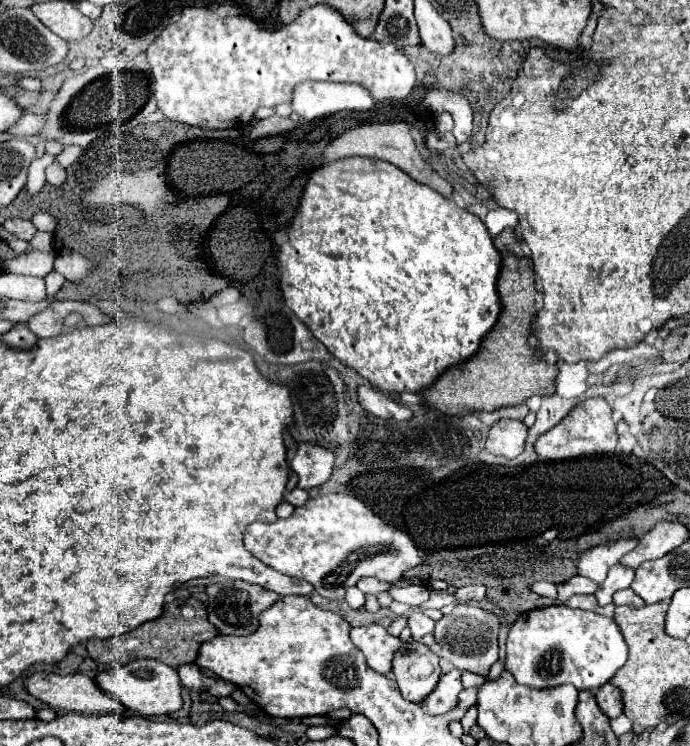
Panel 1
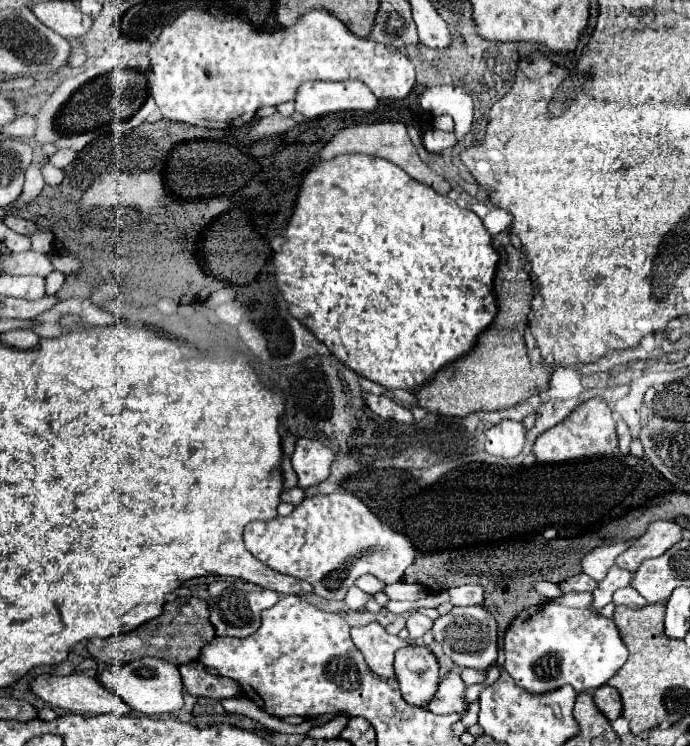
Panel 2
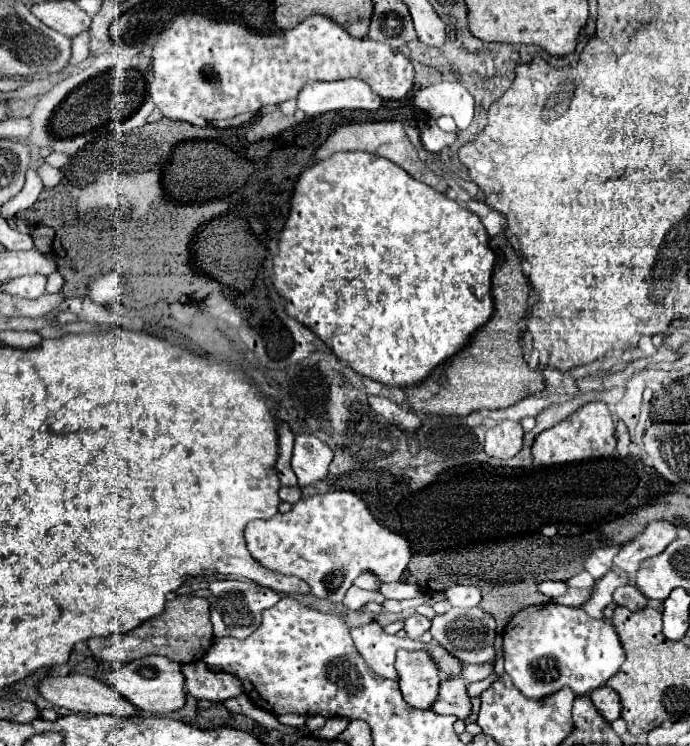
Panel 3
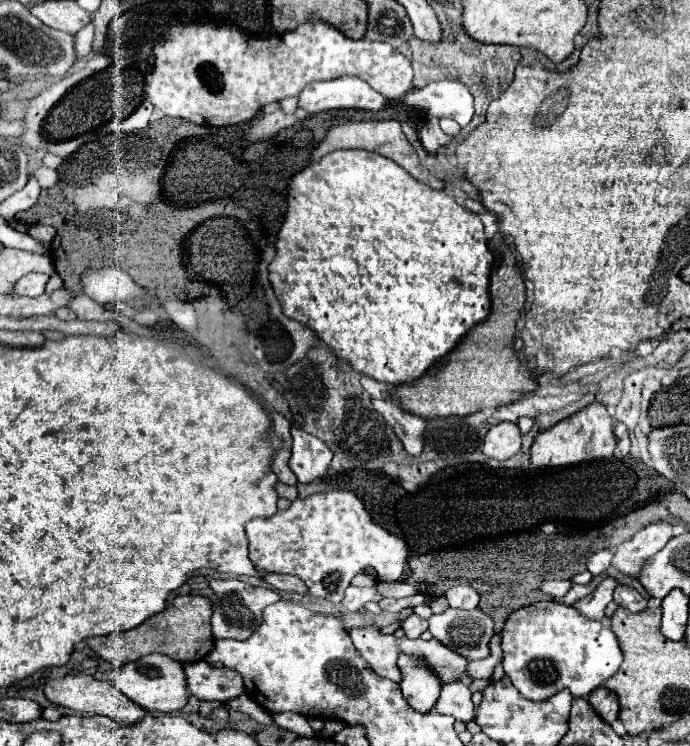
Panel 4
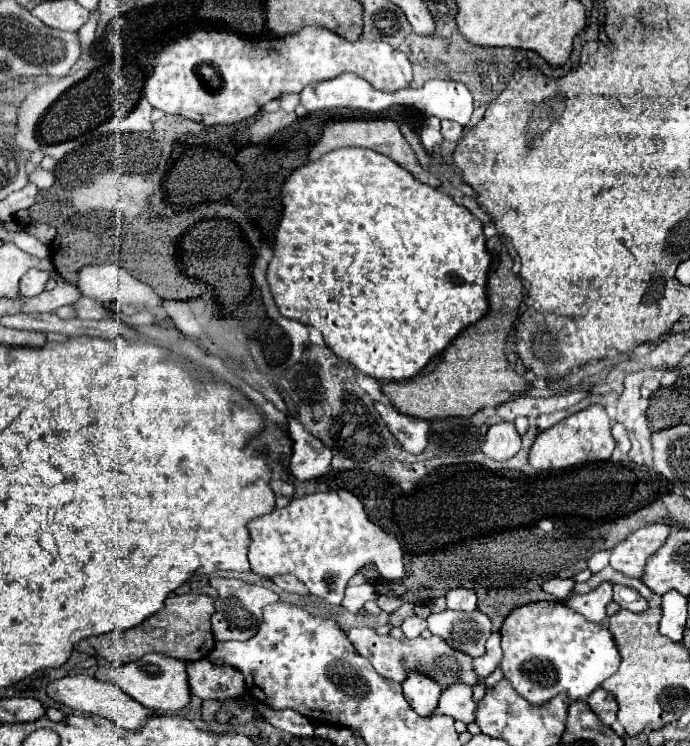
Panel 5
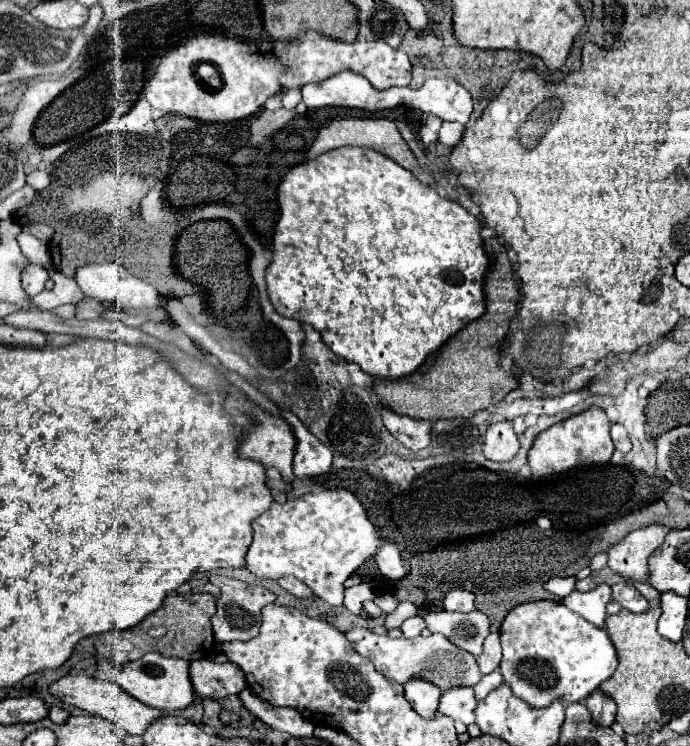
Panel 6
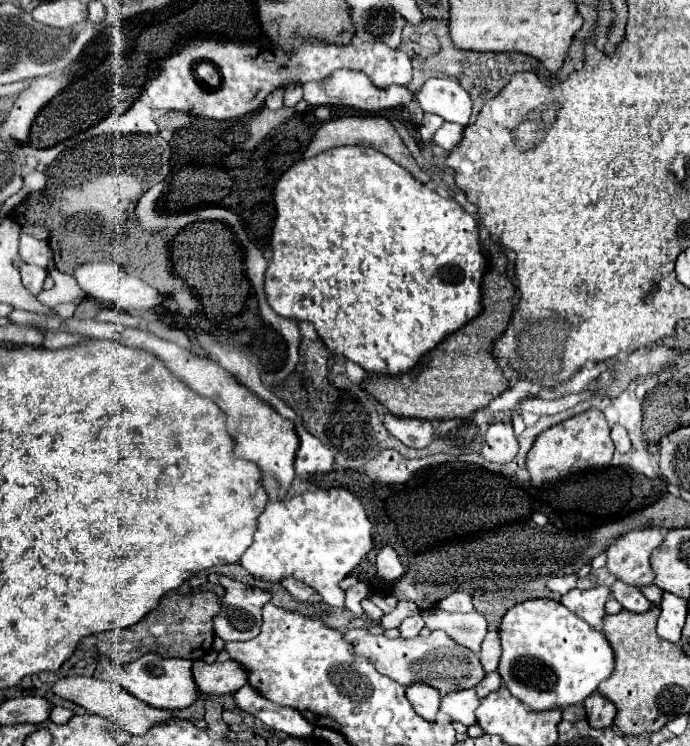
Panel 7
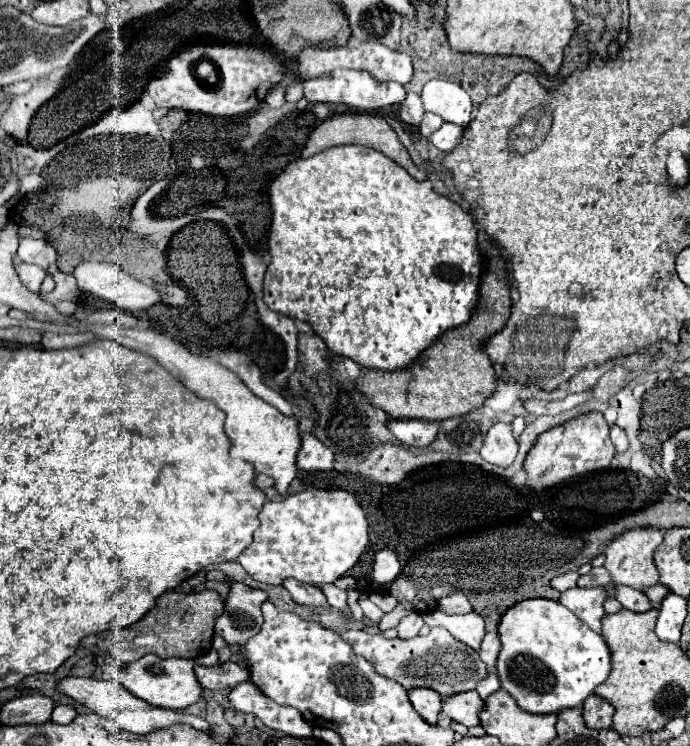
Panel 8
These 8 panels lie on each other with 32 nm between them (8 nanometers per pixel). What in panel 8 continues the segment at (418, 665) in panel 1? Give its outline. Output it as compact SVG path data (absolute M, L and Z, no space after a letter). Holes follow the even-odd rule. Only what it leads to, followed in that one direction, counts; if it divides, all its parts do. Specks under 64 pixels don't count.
M414 688L408 692L410 702L414 706L414 710L428 722L428 724L436 724L438 722L438 712L442 708L442 698L430 690L430 688Z

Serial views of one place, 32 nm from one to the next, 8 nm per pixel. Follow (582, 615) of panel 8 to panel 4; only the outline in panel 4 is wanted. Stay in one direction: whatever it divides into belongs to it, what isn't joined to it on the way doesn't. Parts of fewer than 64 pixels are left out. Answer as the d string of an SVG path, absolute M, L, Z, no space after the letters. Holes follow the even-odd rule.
M614 578L602 580L592 594L574 602L574 608L590 620L604 620L604 608L608 606L608 602L612 602L612 592L616 586L618 582Z

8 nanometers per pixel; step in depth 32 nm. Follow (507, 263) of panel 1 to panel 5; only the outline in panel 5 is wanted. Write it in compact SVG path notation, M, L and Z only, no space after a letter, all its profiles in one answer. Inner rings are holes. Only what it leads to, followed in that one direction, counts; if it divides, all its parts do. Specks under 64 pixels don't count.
M492 236L490 240L486 240L486 248L492 254L492 266L490 266L492 272L488 274L488 284L486 284L488 314L484 318L480 318L476 324L470 324L464 332L460 332L460 336L456 336L456 340L452 340L452 344L436 360L432 360L432 364L426 368L426 374L420 372L420 376L412 376L412 380L382 384L382 394L390 400L390 404L394 408L400 408L400 412L408 412L408 416L426 418L426 420L456 418L456 416L470 418L478 410L494 408L494 406L506 402L510 398L510 394L522 394L526 390L524 374L516 372L514 366L506 366L506 350L504 350L506 338L510 336L512 324L518 316L518 306L524 300L524 286L522 286L522 280L518 278L518 274L514 274L514 270L512 270L514 262L512 262L508 250L504 248L504 244L500 242L500 236Z

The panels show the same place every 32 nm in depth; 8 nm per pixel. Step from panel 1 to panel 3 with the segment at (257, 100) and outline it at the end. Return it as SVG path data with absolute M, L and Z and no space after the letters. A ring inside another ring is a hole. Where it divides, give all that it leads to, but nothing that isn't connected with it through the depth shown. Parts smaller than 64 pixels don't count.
M187 12L177 15L174 24L166 28L156 40L152 48L152 76L148 76L146 90L160 112L170 120L184 120L196 126L230 128L250 122L262 106L280 104L284 100L296 98L300 88L308 82L342 78L360 78L376 94L388 100L400 100L412 90L414 68L400 50L368 38L356 40L340 24L322 14L308 16L292 30L260 36L248 30L238 20Z

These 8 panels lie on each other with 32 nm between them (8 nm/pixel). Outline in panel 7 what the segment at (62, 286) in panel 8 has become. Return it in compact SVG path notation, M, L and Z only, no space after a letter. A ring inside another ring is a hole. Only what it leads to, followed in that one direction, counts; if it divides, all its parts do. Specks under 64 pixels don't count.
M56 270L56 286L52 290L44 290L38 294L38 300L50 308L54 308L56 304L62 302L82 302L84 292L80 290L80 286L76 284L74 276L64 274L60 270Z

